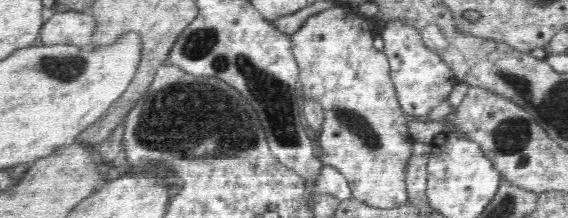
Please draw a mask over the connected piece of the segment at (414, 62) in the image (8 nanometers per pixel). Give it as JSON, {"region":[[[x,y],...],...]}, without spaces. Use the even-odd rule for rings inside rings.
{"region":[[[390,20],[381,25],[383,53],[390,65],[390,76],[401,109],[412,119],[425,117],[438,104],[445,102],[458,82],[444,59],[426,47],[420,32],[408,22]]]}

